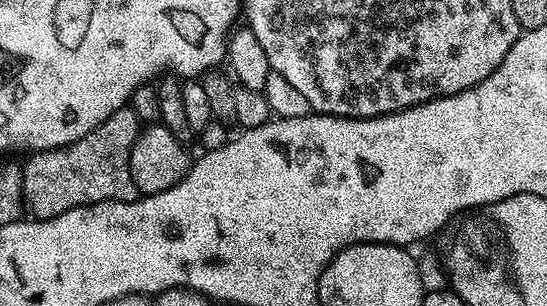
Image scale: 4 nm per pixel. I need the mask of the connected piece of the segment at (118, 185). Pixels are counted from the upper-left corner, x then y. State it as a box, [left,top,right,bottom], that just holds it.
[23,105,141,220]

